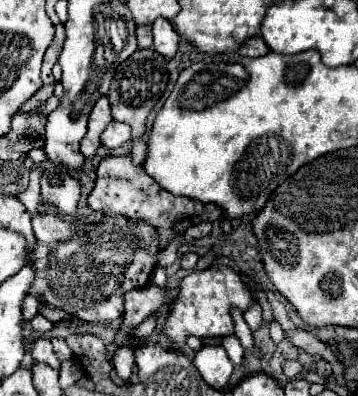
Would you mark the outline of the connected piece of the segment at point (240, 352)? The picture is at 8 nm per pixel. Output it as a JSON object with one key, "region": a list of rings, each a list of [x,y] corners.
{"region":[[[236,335],[226,337],[226,339],[222,341],[222,347],[226,349],[226,353],[228,353],[228,357],[230,357],[232,365],[234,365],[234,367],[238,367],[238,365],[242,363],[242,357],[244,357],[244,349],[242,349],[242,345],[240,345],[238,337],[236,337]]]}

